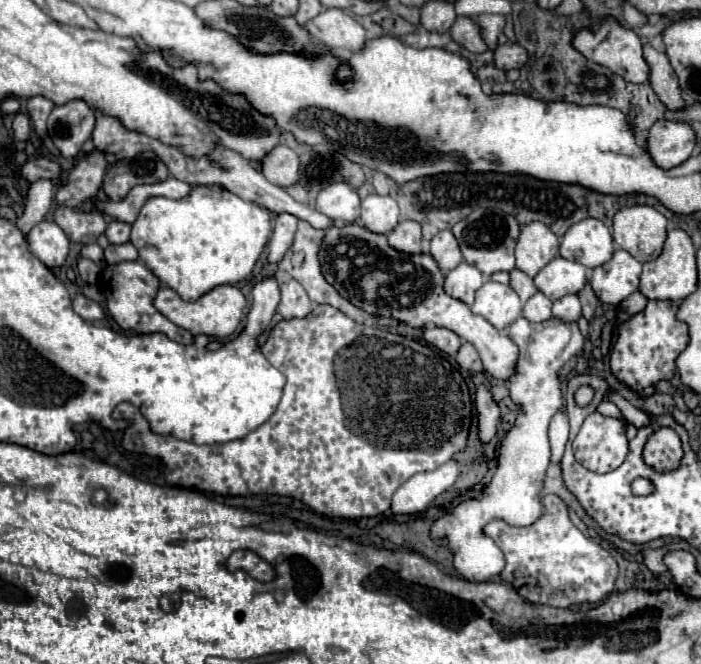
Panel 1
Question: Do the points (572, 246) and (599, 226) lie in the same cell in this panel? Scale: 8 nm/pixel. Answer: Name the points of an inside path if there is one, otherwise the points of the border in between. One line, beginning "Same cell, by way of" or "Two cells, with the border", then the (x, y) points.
Same cell, by way of (575, 244), (586, 242), (595, 240)

